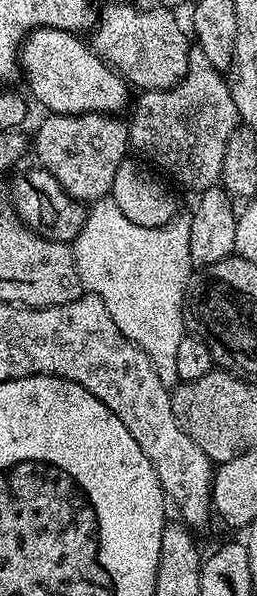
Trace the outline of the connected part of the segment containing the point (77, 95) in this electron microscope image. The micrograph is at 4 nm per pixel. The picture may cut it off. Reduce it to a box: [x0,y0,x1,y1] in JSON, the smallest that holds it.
[20,28,131,114]

